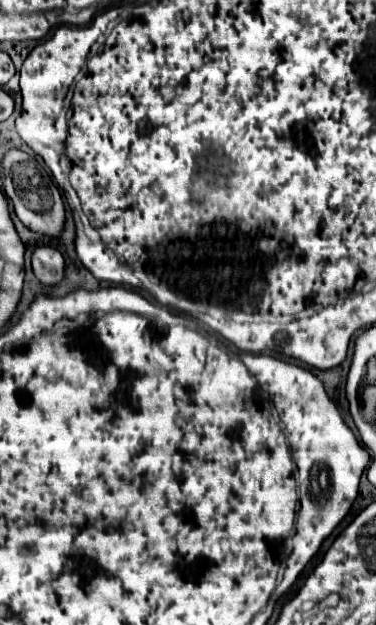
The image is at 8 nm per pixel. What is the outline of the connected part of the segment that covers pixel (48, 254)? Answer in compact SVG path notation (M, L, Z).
M37 246L31 256L33 272L41 280L41 284L51 286L63 280L63 256L51 246Z

